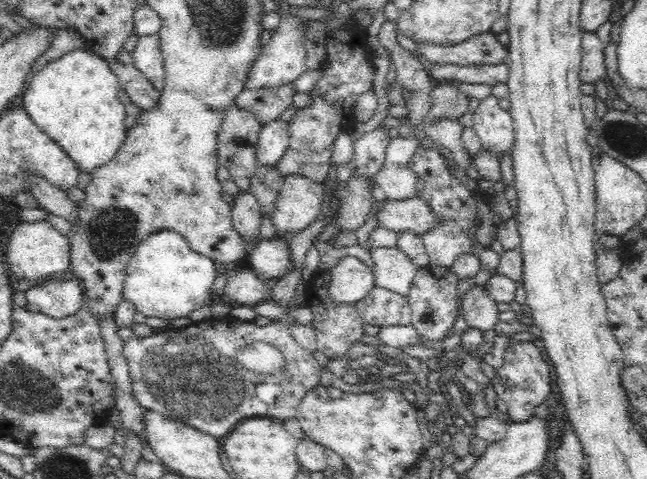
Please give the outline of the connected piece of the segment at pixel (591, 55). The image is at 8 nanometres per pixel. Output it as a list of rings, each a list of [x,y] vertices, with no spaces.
[[[583,31],[581,38],[581,70],[580,81],[584,84],[594,84],[606,76],[604,63],[604,45],[596,33]]]

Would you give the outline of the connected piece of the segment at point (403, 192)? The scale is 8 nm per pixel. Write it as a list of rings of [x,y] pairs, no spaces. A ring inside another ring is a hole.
[[[385,162],[384,168],[375,176],[376,182],[382,187],[388,199],[402,200],[415,196],[418,186],[412,171],[405,166],[396,166]]]

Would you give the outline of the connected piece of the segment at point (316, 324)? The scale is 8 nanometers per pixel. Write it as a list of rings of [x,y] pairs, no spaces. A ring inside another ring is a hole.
[[[319,263],[318,269],[308,281],[308,288],[305,294],[306,307],[311,310],[312,328],[317,337],[317,345],[328,356],[334,360],[348,353],[351,346],[361,343],[367,335],[364,327],[366,322],[359,316],[357,302],[335,303],[331,300],[329,287],[333,268],[325,268],[323,263]]]

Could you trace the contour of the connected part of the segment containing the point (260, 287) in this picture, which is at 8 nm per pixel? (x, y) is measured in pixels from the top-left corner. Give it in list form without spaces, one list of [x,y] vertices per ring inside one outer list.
[[[248,259],[234,261],[230,268],[221,269],[218,273],[224,275],[223,294],[233,306],[252,308],[269,300],[271,290],[268,284],[252,270]]]

